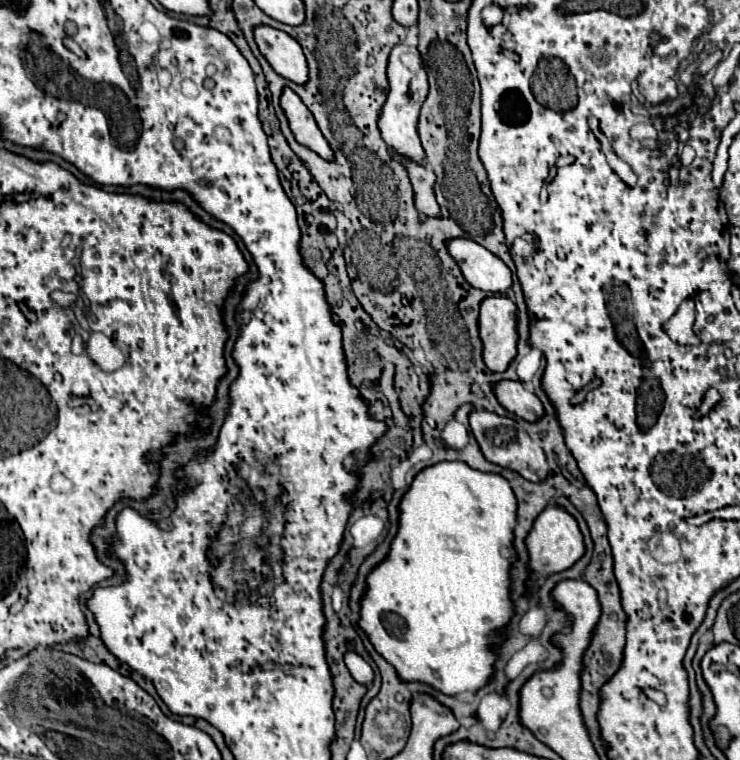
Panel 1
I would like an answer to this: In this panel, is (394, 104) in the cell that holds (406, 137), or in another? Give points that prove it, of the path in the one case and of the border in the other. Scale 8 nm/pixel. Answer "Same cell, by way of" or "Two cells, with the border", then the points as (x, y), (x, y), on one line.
Same cell, by way of (392, 124)

